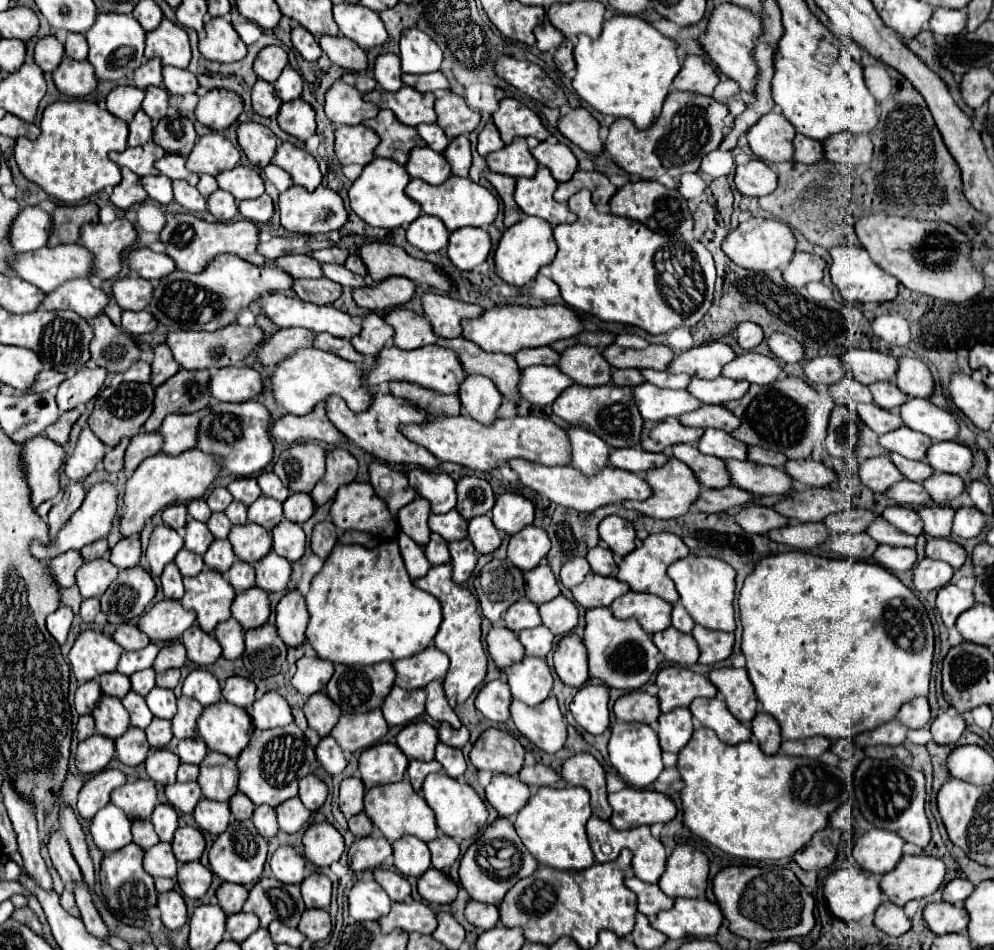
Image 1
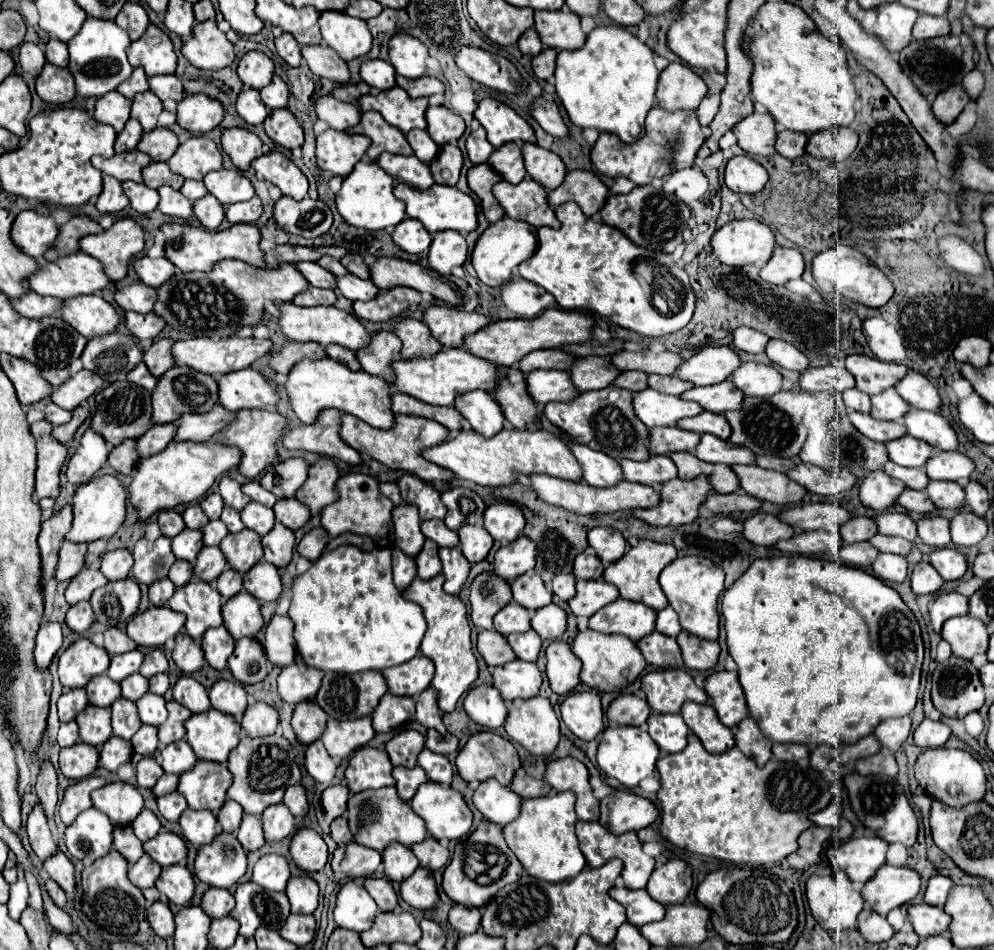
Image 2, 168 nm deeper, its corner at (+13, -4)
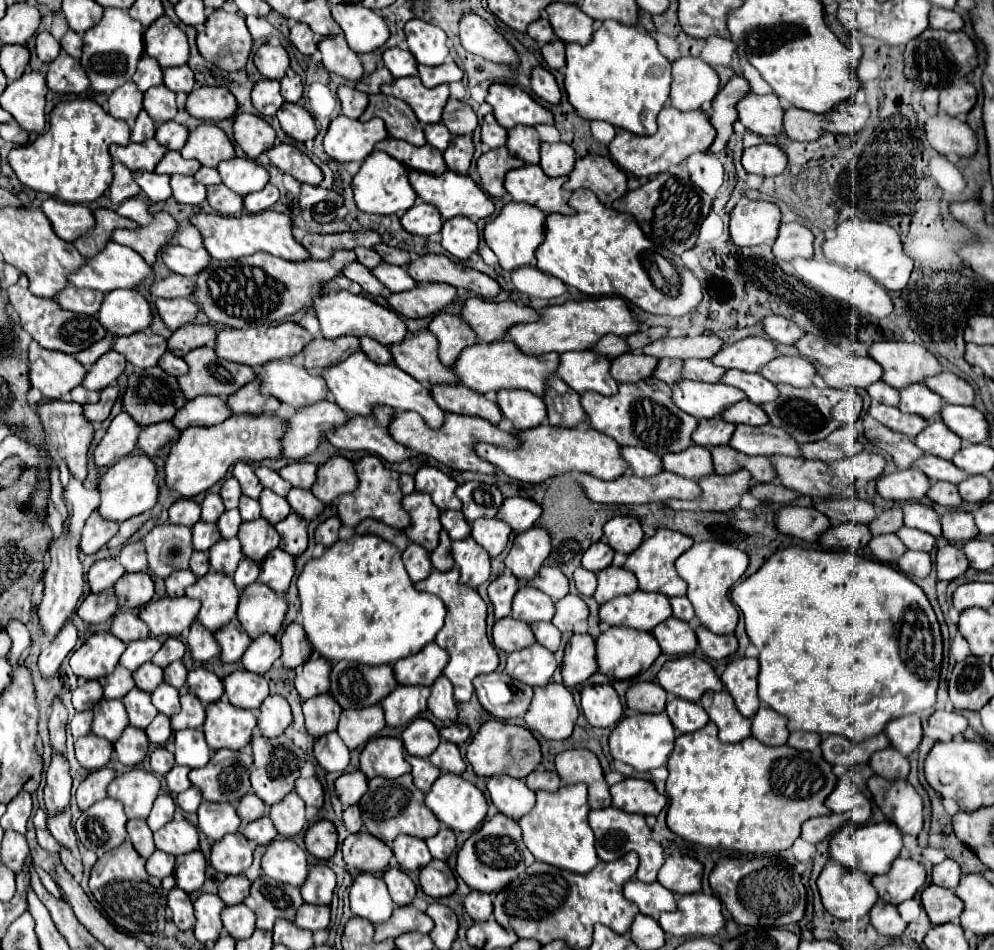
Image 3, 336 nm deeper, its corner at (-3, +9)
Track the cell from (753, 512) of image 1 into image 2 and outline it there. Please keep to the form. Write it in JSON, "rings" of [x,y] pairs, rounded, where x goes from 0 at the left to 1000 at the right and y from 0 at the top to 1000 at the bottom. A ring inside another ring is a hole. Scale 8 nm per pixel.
{"rings":[[[761,539],[755,545],[751,545],[746,549],[746,564],[757,571],[757,573],[765,573],[765,575],[777,575],[779,571],[787,568],[787,566],[795,566],[799,562],[799,558],[785,549],[781,543],[777,541],[769,541],[769,539]]]}

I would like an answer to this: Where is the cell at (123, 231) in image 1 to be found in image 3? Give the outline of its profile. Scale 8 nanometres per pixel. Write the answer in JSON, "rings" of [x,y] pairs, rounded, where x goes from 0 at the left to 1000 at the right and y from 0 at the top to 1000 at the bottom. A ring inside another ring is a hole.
{"rings":[[[157,224],[151,237],[139,241],[117,241],[113,254],[127,258],[141,266],[151,279],[157,275],[159,264],[169,258],[169,254],[179,243],[179,233],[171,224]]]}

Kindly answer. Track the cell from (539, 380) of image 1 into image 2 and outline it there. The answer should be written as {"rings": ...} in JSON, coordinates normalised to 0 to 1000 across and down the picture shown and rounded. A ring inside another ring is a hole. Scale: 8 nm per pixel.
{"rings":[[[537,389],[529,396],[529,408],[531,415],[539,425],[549,423],[571,423],[577,417],[581,417],[581,411],[573,402],[571,392],[563,389]]]}

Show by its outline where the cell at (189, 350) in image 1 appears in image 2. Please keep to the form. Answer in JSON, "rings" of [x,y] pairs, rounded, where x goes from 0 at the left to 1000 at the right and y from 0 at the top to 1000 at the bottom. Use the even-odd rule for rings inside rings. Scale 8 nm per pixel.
{"rings":[[[229,354],[229,356],[221,356],[221,358],[193,356],[193,358],[175,360],[173,377],[177,379],[177,383],[185,383],[197,392],[205,392],[205,394],[219,398],[223,394],[249,387],[256,379],[270,373],[272,366],[274,366],[272,358],[260,358],[260,356],[241,356],[241,354]]]}

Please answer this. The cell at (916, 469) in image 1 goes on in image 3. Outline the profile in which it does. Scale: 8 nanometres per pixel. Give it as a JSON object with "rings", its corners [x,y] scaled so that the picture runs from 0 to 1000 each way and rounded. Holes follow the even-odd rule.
{"rings":[[[930,479],[920,487],[926,496],[930,496],[938,506],[954,506],[954,508],[966,508],[974,502],[968,494],[964,494],[958,485],[940,481],[940,479]]]}

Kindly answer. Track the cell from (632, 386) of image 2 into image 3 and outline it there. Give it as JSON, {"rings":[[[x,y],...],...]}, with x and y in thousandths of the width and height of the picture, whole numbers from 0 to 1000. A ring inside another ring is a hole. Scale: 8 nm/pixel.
{"rings":[[[666,378],[658,391],[658,397],[662,397],[664,401],[668,401],[676,407],[676,403],[686,401],[686,395],[684,395],[686,384],[688,384],[686,378]]]}

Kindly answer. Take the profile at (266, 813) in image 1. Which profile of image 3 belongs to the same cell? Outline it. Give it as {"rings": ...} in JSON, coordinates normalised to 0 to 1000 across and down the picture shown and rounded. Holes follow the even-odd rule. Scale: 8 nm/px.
{"rings":[[[270,858],[249,866],[247,873],[245,873],[245,881],[256,885],[258,889],[272,889],[278,883],[278,879],[280,877],[278,877],[278,873],[276,873],[276,868],[274,868]]]}

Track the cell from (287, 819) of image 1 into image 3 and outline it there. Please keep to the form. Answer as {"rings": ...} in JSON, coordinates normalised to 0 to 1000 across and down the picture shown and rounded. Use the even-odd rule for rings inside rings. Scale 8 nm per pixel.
{"rings":[[[294,833],[286,839],[286,843],[272,849],[272,862],[284,881],[296,881],[308,871],[306,843]]]}

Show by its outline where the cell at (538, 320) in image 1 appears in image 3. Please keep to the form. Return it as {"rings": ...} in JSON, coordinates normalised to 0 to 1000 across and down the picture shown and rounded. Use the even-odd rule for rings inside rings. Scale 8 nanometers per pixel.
{"rings":[[[604,313],[604,315],[590,315],[590,317],[569,317],[567,321],[549,323],[543,338],[513,344],[511,357],[515,357],[529,374],[547,374],[553,369],[569,372],[569,369],[596,367],[596,361],[602,361],[612,351],[630,355],[640,348],[642,348],[642,340],[638,338],[628,315]]]}

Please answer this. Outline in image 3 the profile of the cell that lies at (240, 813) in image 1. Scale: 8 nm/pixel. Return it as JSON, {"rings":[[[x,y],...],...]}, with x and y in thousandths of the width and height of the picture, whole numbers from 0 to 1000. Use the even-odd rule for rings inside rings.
{"rings":[[[254,833],[241,841],[239,858],[241,858],[241,862],[243,862],[245,866],[252,866],[252,864],[258,864],[258,862],[266,860],[266,856],[268,856],[266,843],[260,841],[260,837],[256,837]]]}

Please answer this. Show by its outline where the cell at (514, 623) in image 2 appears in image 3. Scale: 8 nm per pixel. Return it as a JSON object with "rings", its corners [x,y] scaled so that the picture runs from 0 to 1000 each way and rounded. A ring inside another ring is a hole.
{"rings":[[[525,616],[515,635],[515,649],[521,654],[527,654],[531,658],[535,658],[539,654],[555,654],[557,633],[543,620]]]}

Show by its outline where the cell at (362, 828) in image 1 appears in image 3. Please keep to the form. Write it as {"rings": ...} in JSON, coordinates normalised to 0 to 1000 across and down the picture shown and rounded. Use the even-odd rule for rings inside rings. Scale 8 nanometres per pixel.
{"rings":[[[352,847],[346,852],[346,868],[350,877],[360,877],[364,873],[364,862],[362,862],[362,852],[360,847]]]}

